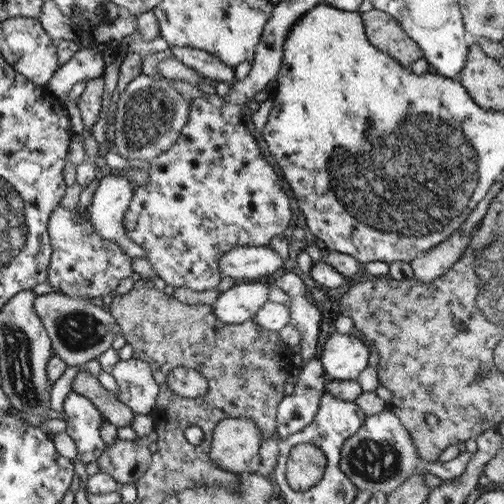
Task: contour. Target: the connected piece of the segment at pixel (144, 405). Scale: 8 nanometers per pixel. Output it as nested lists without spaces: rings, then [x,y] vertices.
[[[129,358],[119,360],[111,368],[110,376],[116,385],[116,399],[134,414],[149,414],[158,396],[147,362]]]

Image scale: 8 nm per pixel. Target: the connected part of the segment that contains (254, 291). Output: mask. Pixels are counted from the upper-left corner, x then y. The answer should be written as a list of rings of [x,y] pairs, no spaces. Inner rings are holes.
[[[237,282],[219,293],[211,306],[217,320],[225,324],[249,321],[261,305],[268,300],[269,285],[260,282]]]

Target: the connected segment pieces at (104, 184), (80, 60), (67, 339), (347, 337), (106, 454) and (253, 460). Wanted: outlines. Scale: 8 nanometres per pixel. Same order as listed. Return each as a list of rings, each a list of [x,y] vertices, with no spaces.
[[[109,173],[101,177],[87,207],[87,216],[95,228],[95,234],[99,234],[103,240],[119,244],[119,248],[129,257],[145,258],[141,246],[127,238],[122,223],[123,211],[131,201],[135,186],[134,182],[127,180],[125,173]]]
[[[79,48],[71,58],[52,74],[45,87],[64,102],[75,82],[91,80],[102,74],[104,68],[102,54],[95,48]]]
[[[59,292],[39,294],[33,298],[33,311],[41,319],[51,342],[54,354],[67,367],[78,367],[111,347],[111,341],[119,336],[120,328],[114,318],[99,306],[93,305],[87,298],[69,297]]]
[[[353,332],[332,333],[320,350],[325,378],[330,381],[351,381],[367,368],[370,348]]]
[[[145,439],[137,441],[117,440],[113,445],[104,446],[96,458],[99,470],[109,474],[119,485],[134,483],[147,470],[150,456]]]
[[[241,416],[219,420],[211,432],[209,459],[213,466],[231,473],[255,473],[260,470],[260,433],[254,423]]]

